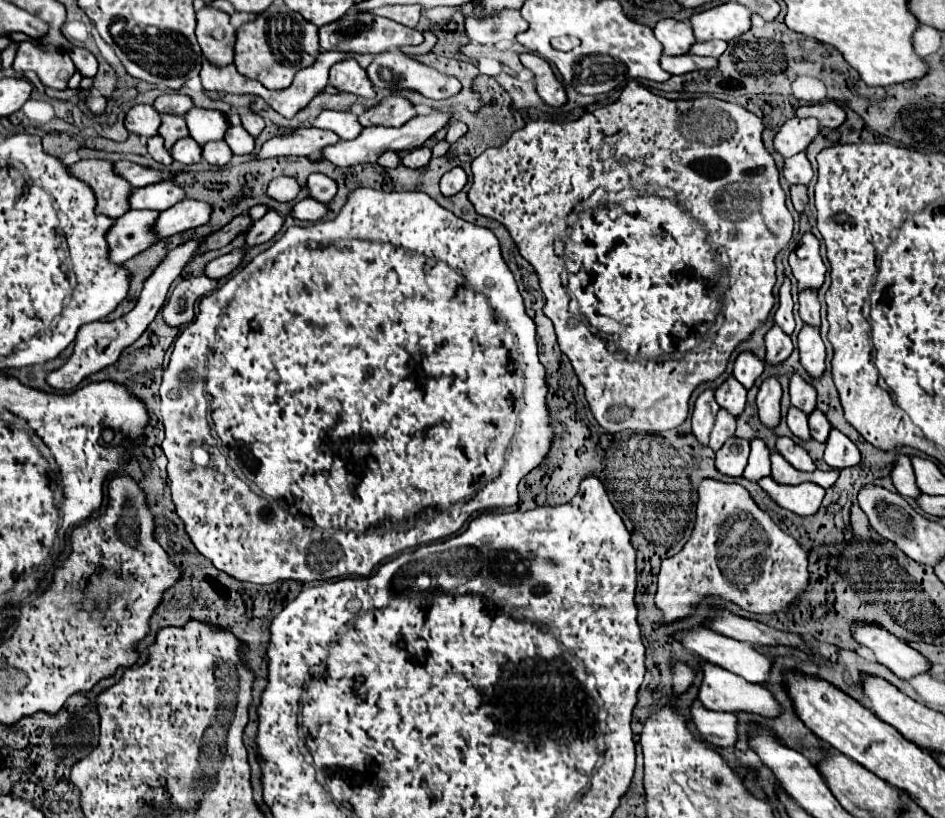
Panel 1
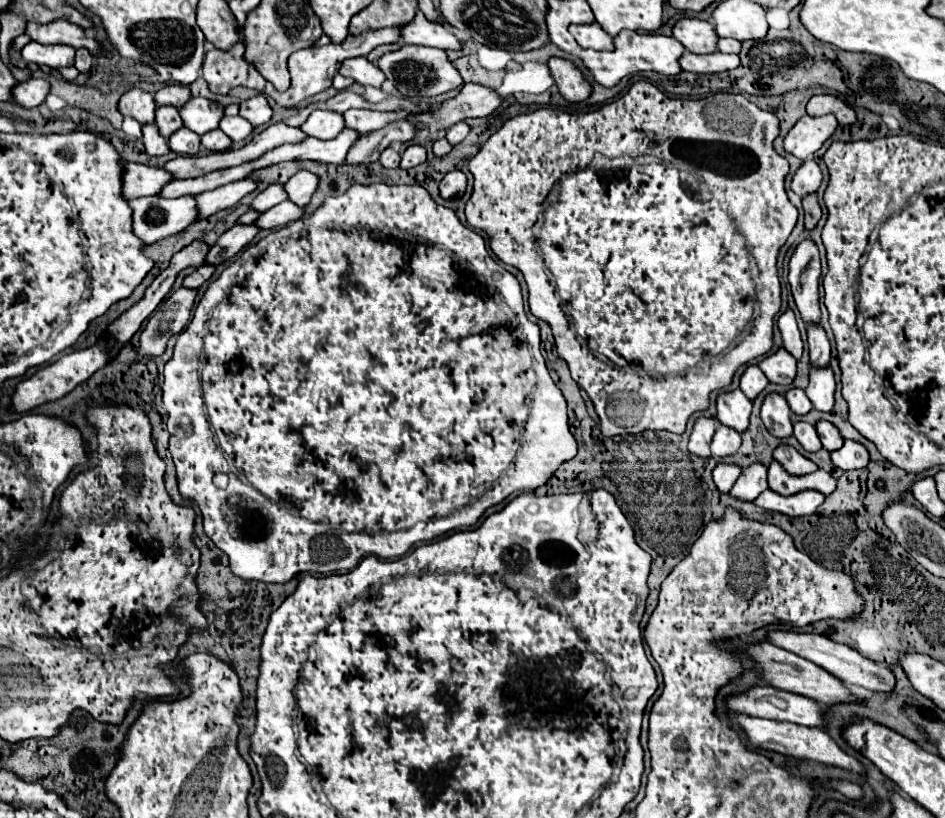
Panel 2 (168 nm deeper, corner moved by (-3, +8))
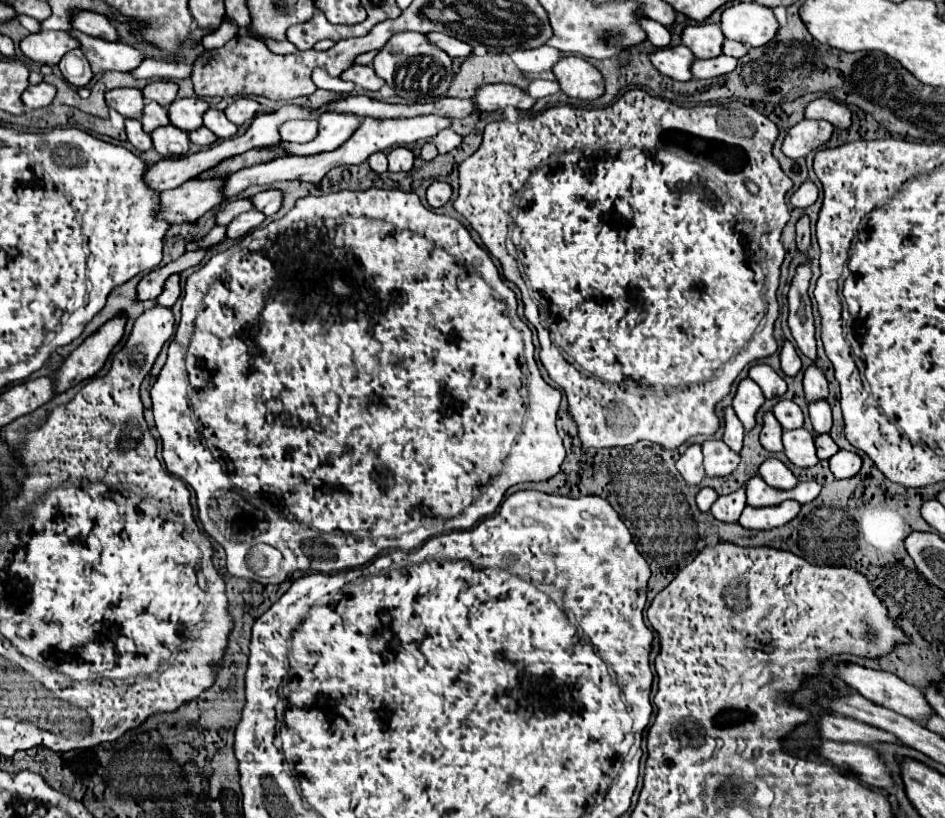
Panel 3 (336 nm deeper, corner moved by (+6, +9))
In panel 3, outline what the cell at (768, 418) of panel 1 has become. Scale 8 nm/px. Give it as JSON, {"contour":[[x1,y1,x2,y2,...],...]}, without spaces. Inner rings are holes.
{"contour":[[765,411,765,415,763,415,763,429,761,429,761,445,767,451,783,451,781,433,783,433,783,427,775,419,773,411]]}

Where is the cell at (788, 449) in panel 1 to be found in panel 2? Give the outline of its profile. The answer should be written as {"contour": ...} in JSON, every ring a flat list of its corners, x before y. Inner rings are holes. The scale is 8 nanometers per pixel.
{"contour":[[778,446,774,452,774,460,780,462,780,466,792,476,804,476,804,474,812,474,814,470,818,470,818,466,812,460,802,456,792,446]]}

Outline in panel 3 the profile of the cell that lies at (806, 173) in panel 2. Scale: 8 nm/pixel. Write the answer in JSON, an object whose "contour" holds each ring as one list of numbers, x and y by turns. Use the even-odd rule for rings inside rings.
{"contour":[[807,179,807,181,803,181,801,187,791,195,789,201,791,201,791,205,797,207,797,209,807,209,809,205,815,203,815,199,817,199,817,187,815,187,815,183,813,183,811,179]]}

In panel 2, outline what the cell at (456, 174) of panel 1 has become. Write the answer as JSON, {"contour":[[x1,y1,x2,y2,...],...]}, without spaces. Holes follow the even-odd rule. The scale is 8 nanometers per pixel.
{"contour":[[456,170,456,172,450,172,444,176,444,180,440,182,440,196,444,200,450,200,450,198,460,198,466,190,466,176]]}

